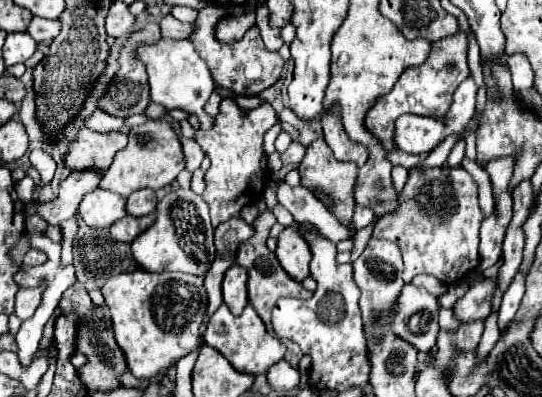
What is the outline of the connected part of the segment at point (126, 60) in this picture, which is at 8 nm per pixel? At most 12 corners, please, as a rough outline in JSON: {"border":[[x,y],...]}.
{"border":[[151,21],[129,33],[119,71],[97,107],[113,117],[145,113],[145,65],[133,59],[135,41],[161,37]]}

